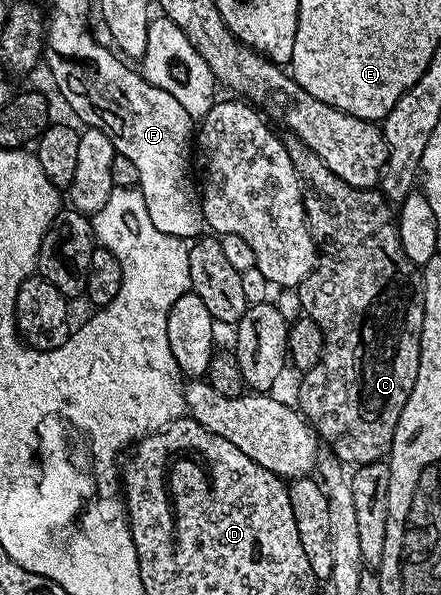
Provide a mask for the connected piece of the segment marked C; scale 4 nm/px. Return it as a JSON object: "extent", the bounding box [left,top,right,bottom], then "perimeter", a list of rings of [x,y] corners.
{"extent":[282,134,425,465],"perimeter":[[[284,134],[282,141],[293,161],[293,169],[303,185],[303,208],[307,214],[307,224],[317,248],[317,258],[311,276],[305,282],[300,283],[297,288],[300,295],[300,305],[302,314],[310,316],[320,326],[324,337],[324,347],[320,360],[317,361],[317,365],[308,369],[302,376],[303,384],[299,387],[297,407],[303,418],[317,432],[318,438],[326,446],[328,443],[335,450],[333,453],[338,462],[344,465],[374,463],[382,460],[385,452],[390,448],[391,438],[397,429],[397,417],[401,417],[401,409],[405,409],[405,401],[409,401],[409,393],[413,393],[413,381],[417,381],[417,365],[421,357],[421,317],[425,317],[423,277],[420,268],[411,263],[405,255],[405,249],[401,249],[396,212],[393,210],[392,204],[378,190],[354,187],[345,181],[341,181],[341,177],[337,177],[337,173],[333,173],[333,169],[329,169],[329,165],[325,165],[325,161],[321,161],[321,157],[317,157],[317,153],[313,153],[313,149],[309,149],[309,145],[302,143],[296,135]]]}

